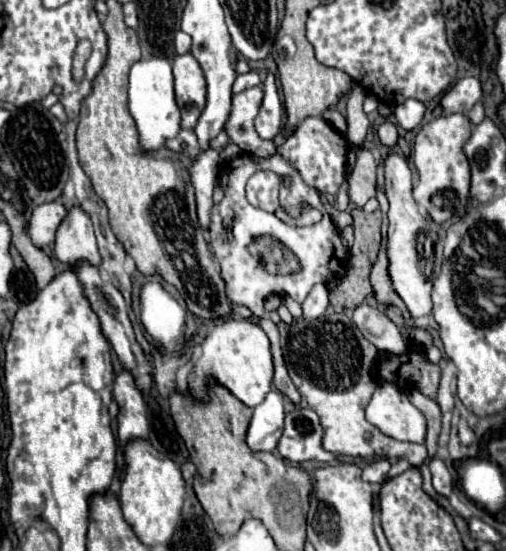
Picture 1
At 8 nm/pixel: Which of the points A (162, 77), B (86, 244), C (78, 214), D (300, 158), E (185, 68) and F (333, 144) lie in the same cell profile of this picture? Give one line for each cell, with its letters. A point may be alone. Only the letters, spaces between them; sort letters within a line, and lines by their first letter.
A
B C
D F
E

